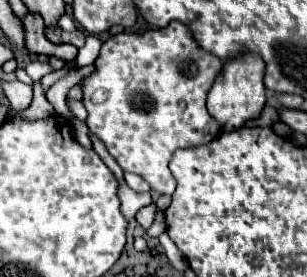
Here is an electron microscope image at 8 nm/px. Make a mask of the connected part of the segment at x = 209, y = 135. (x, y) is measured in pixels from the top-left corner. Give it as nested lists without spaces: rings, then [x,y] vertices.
[[[172,21],[164,29],[110,37],[94,65],[96,71],[82,81],[90,133],[104,141],[124,171],[140,175],[154,191],[172,195],[176,189],[168,169],[172,153],[180,147],[210,143],[222,133],[206,109],[206,95],[222,61],[204,51],[186,25]]]

